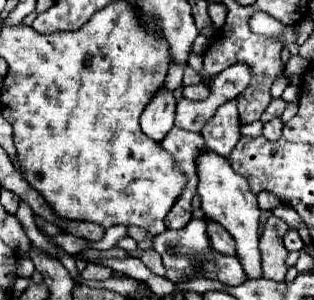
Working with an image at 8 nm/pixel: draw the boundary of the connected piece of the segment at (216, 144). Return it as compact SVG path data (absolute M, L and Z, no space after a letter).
M231 99L223 103L215 117L207 121L201 135L207 143L207 147L223 157L229 157L231 149L237 145L241 133L239 133L239 113L237 113L237 101Z

